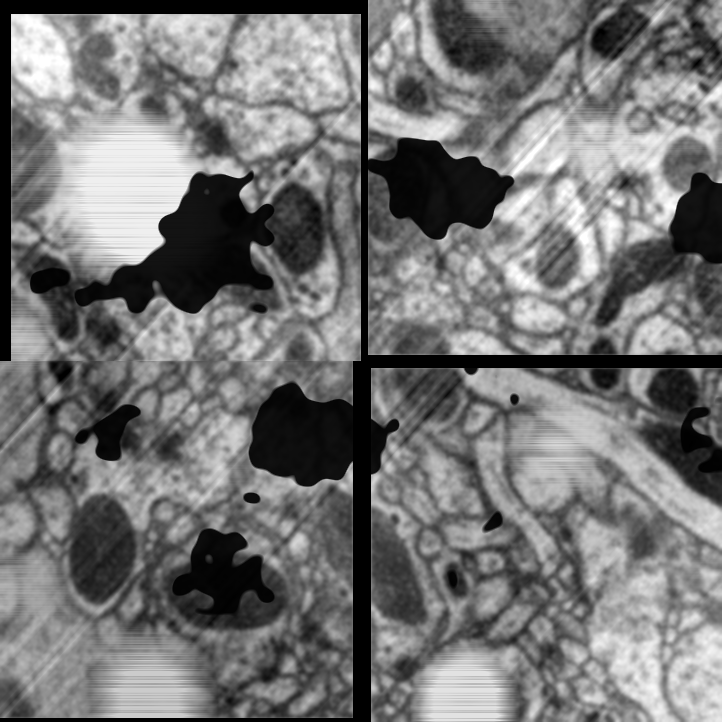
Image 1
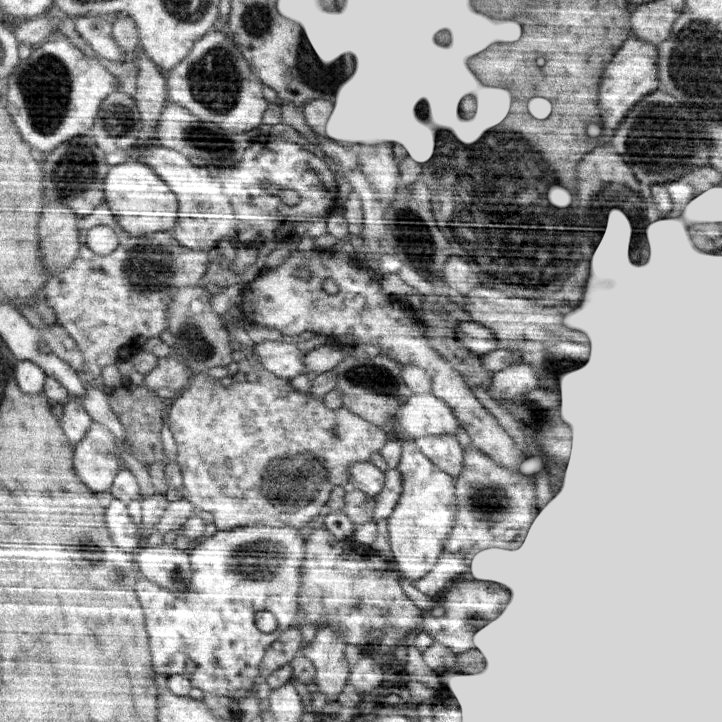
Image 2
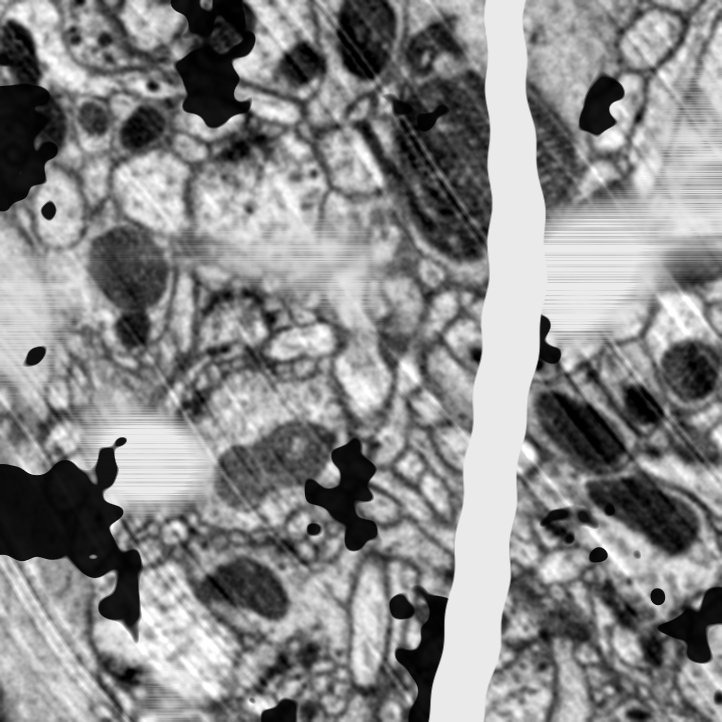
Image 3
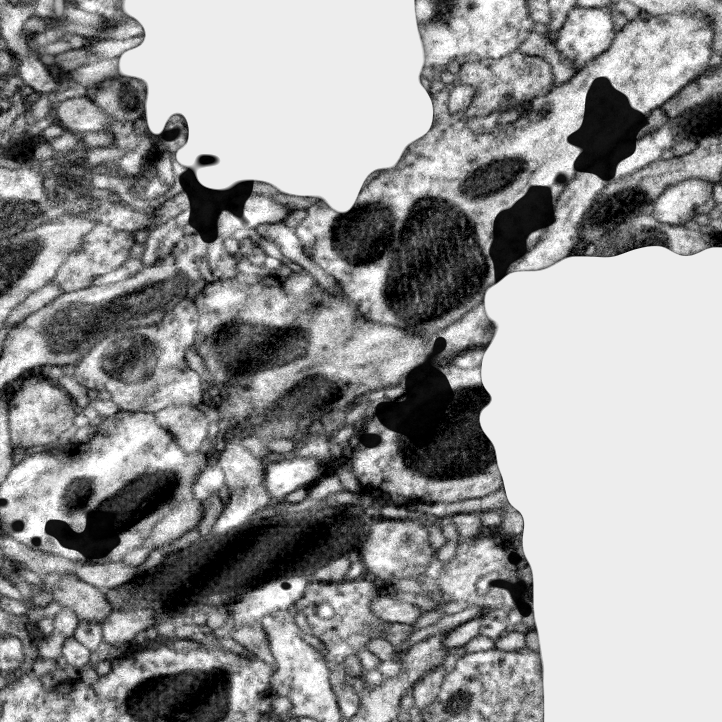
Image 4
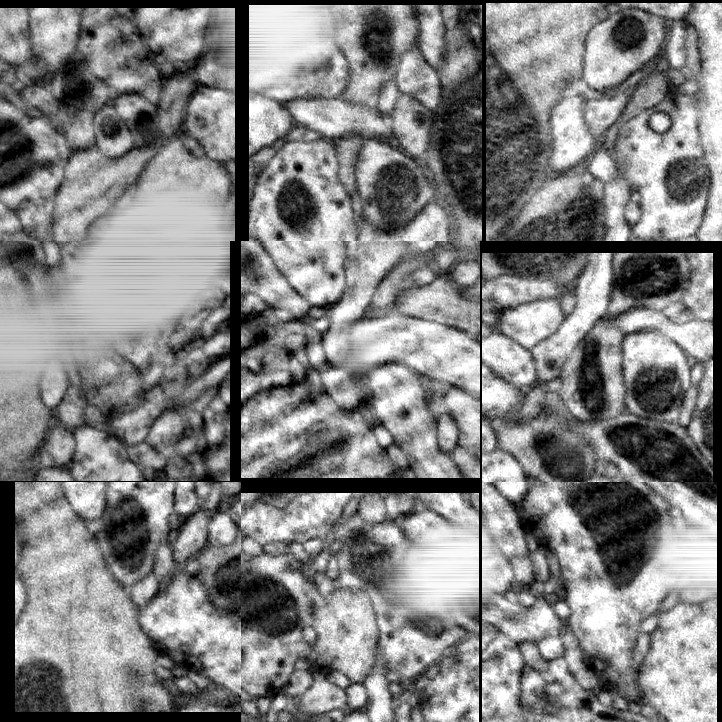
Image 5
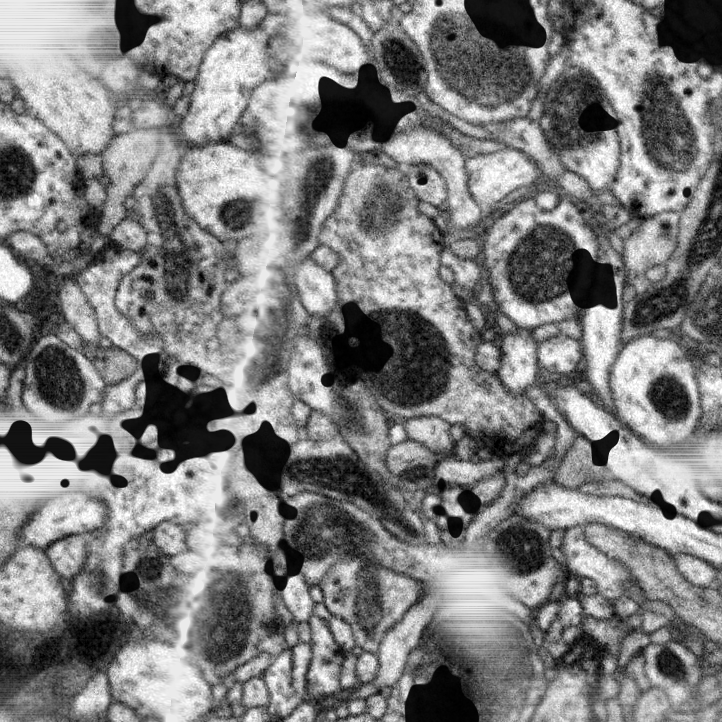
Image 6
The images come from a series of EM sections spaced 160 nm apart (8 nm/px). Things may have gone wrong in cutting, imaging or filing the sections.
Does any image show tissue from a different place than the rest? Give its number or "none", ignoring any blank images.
4

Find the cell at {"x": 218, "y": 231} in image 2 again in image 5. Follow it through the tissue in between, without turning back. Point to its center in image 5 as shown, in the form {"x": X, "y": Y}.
{"x": 301, "y": 212}

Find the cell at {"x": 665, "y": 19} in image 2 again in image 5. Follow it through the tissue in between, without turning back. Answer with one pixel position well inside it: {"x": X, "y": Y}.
{"x": 627, "y": 41}

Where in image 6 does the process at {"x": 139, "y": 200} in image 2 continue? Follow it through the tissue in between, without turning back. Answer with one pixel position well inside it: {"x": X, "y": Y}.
{"x": 219, "y": 186}

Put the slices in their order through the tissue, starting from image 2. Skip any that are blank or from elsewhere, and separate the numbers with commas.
2, 3, 5, 1, 6

